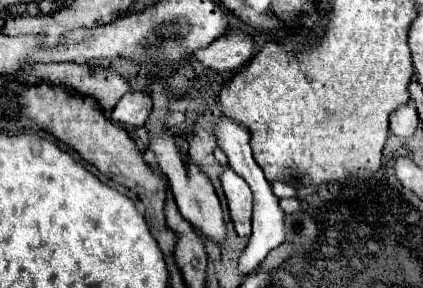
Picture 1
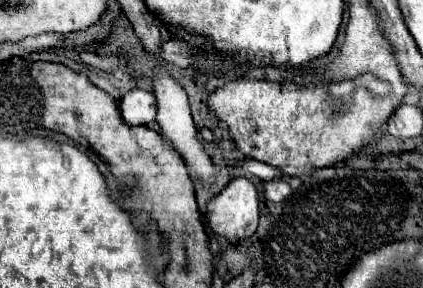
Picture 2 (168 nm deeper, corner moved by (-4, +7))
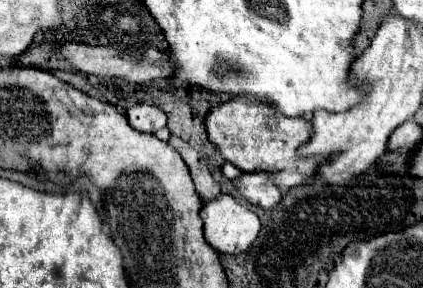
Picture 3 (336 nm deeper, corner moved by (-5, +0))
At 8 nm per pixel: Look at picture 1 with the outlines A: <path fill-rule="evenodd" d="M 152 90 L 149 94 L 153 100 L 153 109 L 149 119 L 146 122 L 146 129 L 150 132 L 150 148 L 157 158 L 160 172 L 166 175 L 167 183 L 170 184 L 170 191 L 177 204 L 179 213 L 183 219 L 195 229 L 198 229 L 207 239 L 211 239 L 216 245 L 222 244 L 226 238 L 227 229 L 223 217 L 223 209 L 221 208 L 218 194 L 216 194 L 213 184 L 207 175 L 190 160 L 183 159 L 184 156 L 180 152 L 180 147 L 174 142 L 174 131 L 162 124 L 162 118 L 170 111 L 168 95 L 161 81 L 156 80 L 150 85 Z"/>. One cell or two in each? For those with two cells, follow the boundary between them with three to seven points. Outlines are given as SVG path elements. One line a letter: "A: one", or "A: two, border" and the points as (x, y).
A: one

